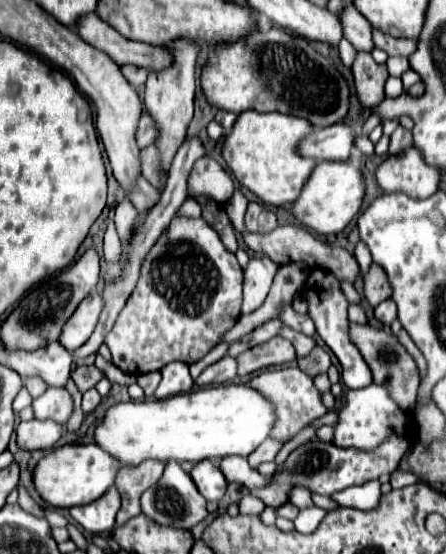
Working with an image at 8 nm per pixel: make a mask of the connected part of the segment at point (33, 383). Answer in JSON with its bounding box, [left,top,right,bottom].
[23,376,47,398]

